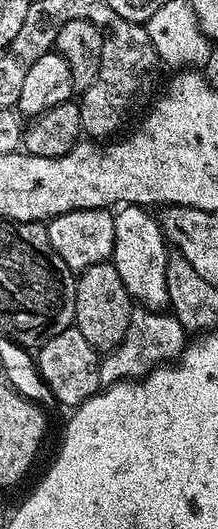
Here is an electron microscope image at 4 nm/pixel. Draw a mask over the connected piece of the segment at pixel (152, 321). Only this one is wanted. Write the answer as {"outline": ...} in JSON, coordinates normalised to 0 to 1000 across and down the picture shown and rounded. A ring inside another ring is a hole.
{"outline":[[[628,580],[596,601],[596,616],[578,616],[578,635],[560,639],[550,652],[459,682],[463,728],[491,730],[537,726],[546,718],[619,718],[670,711],[711,696],[821,681],[849,656],[853,629],[803,594],[771,586]]]}

